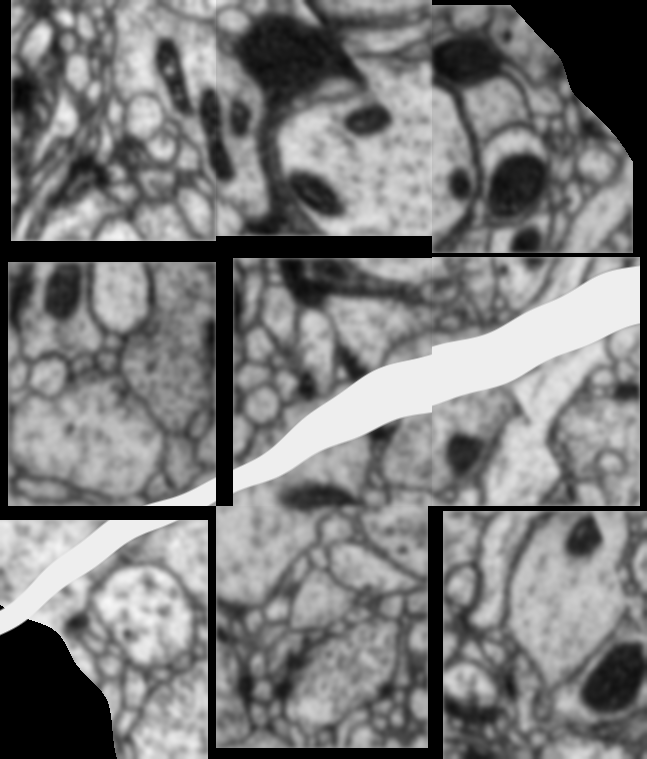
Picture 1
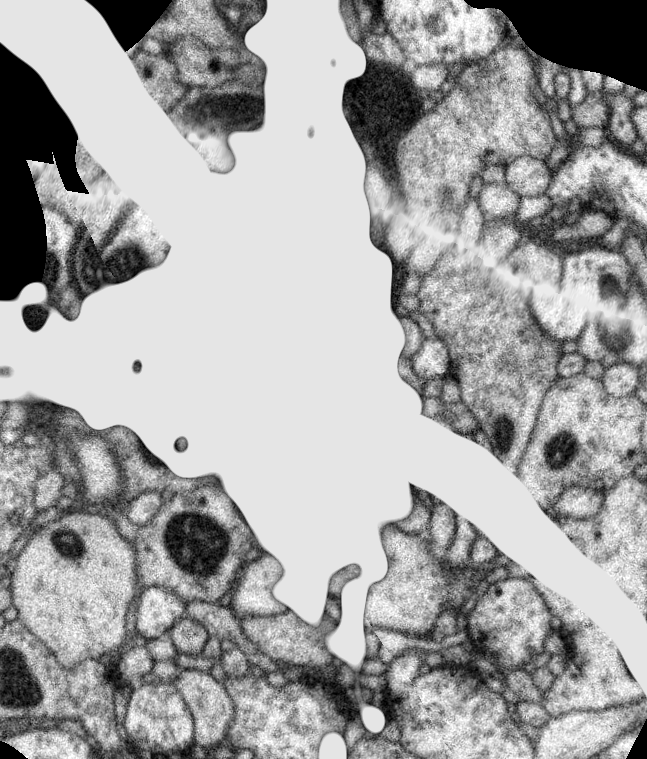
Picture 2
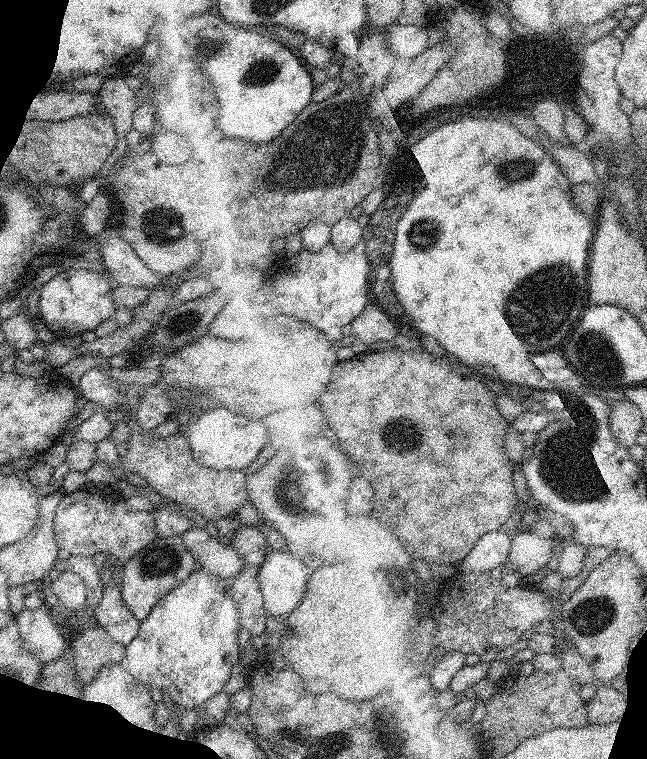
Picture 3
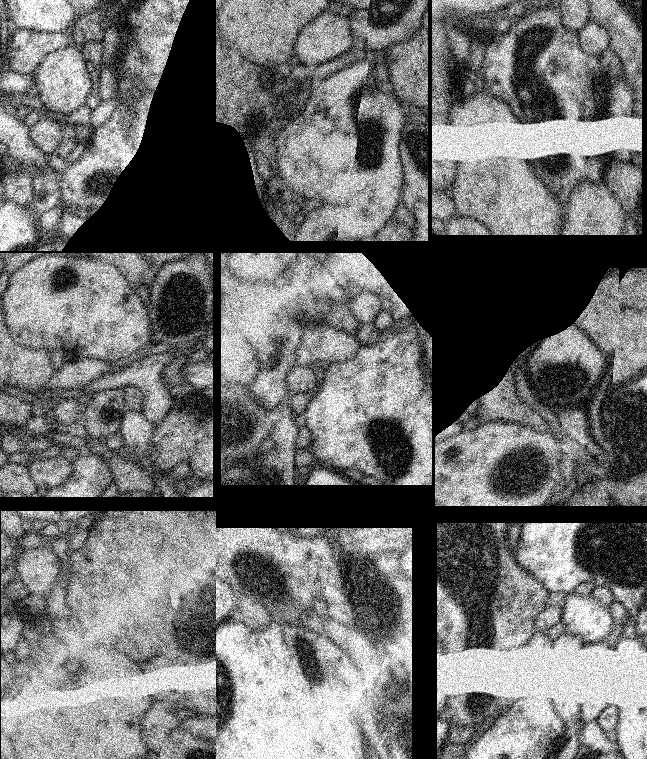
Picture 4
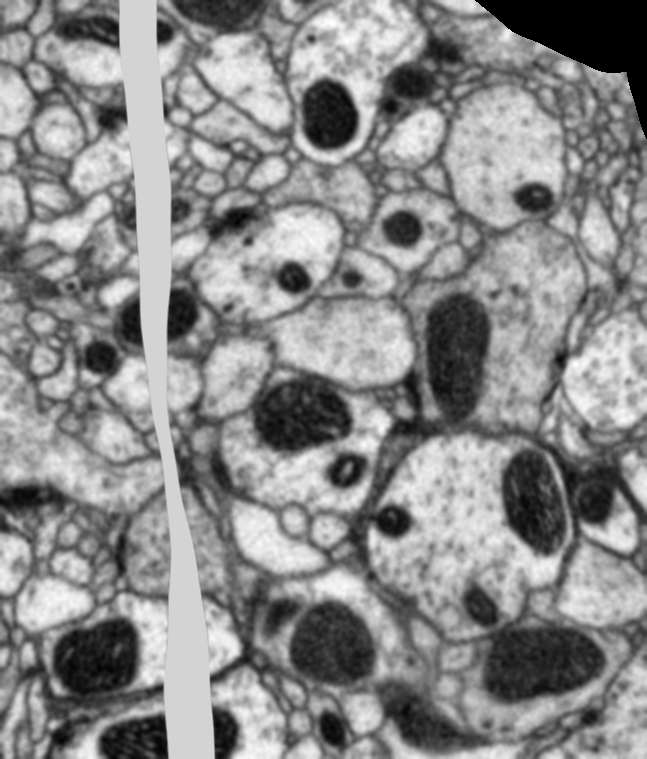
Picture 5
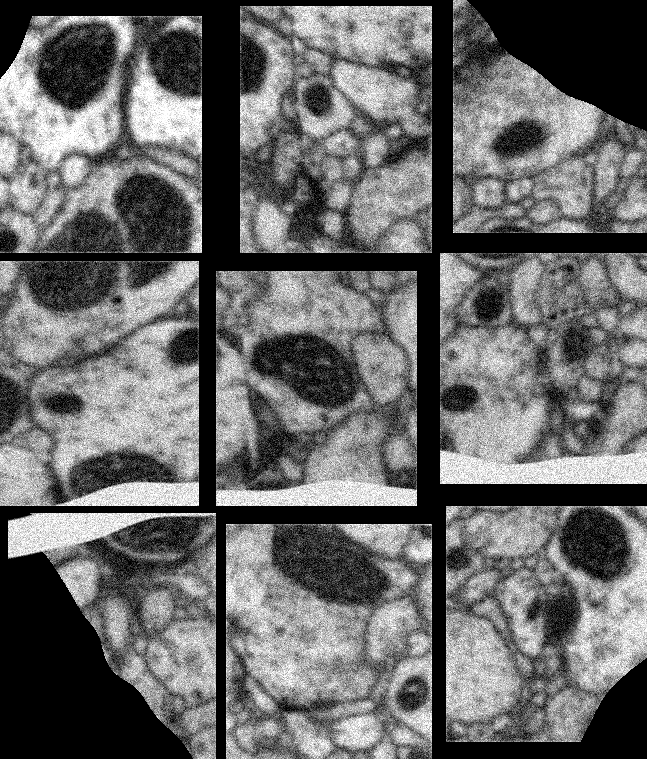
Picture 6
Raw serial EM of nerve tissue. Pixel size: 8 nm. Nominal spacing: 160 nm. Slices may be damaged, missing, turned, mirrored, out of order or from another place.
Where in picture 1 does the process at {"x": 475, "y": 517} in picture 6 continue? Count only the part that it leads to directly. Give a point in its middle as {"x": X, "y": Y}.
{"x": 318, "y": 601}

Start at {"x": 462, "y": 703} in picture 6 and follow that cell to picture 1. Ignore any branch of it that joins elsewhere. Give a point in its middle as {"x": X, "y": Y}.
{"x": 576, "y": 575}

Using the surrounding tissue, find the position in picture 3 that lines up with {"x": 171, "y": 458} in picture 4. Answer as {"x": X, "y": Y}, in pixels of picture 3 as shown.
{"x": 8, "y": 445}

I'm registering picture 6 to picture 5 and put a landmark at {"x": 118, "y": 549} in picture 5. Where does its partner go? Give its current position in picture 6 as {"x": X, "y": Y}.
{"x": 325, "y": 174}

